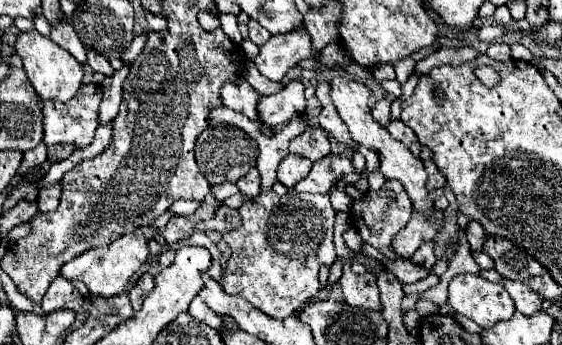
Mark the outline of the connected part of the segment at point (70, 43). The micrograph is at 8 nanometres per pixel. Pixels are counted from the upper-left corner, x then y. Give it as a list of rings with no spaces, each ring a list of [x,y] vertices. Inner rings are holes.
[[[62,17],[62,21],[58,25],[52,25],[50,39],[54,43],[58,43],[60,47],[64,47],[68,53],[72,53],[82,65],[86,63],[86,49],[80,43],[80,39],[76,37],[76,33],[74,33],[74,29],[66,17]]]

